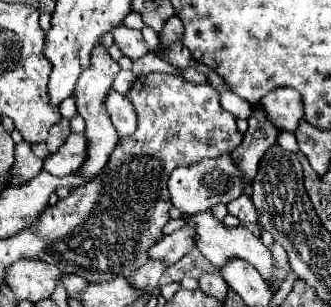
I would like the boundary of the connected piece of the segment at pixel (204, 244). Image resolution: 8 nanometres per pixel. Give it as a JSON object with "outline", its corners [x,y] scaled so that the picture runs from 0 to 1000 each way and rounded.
{"outline":[[[640,681],[634,687],[604,687],[598,700],[568,700],[556,707],[556,720],[586,746],[586,792],[598,805],[598,818],[647,863],[647,870],[671,870],[689,844],[701,837],[719,837],[719,844],[737,844],[749,850],[755,863],[767,863],[792,902],[816,922],[822,915],[822,870],[828,870],[828,850],[822,850],[822,824],[810,805],[792,798],[792,785],[779,772],[761,765],[761,752],[749,752],[743,739],[683,739],[671,720],[653,720],[647,700],[640,700]]]}

